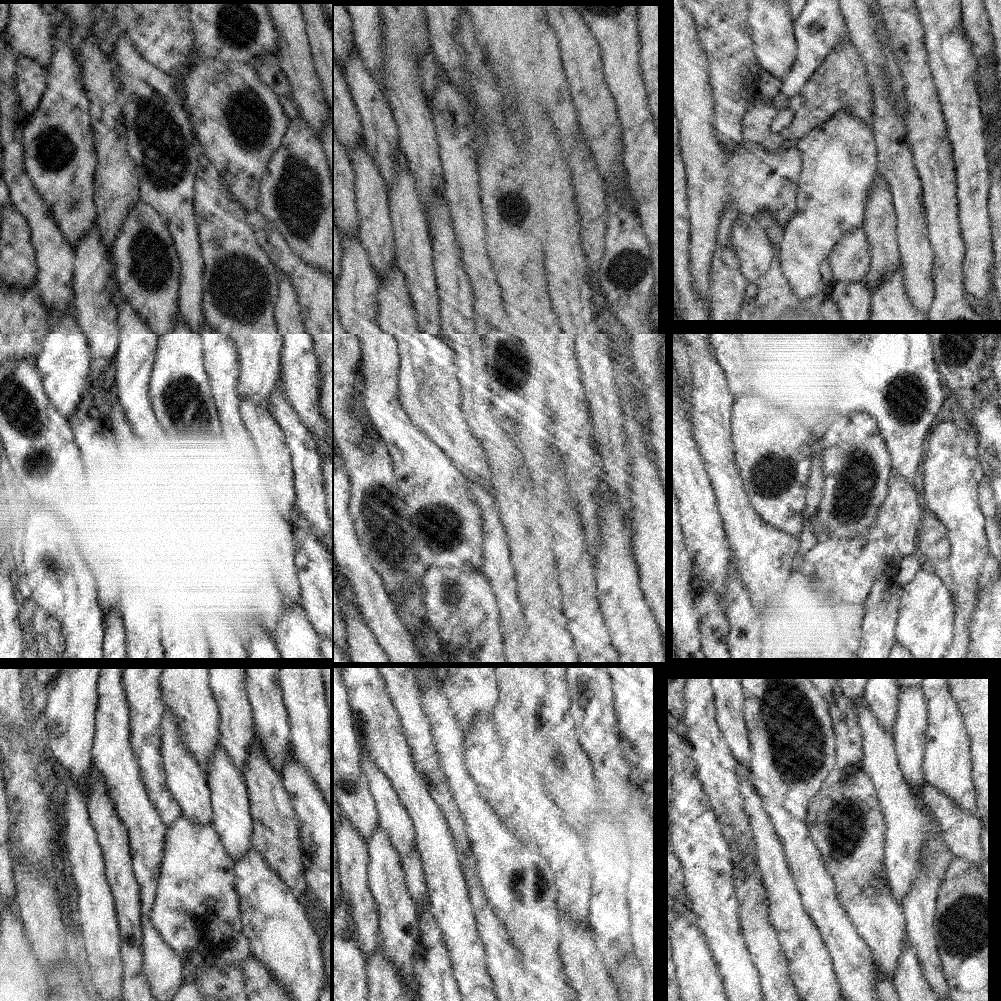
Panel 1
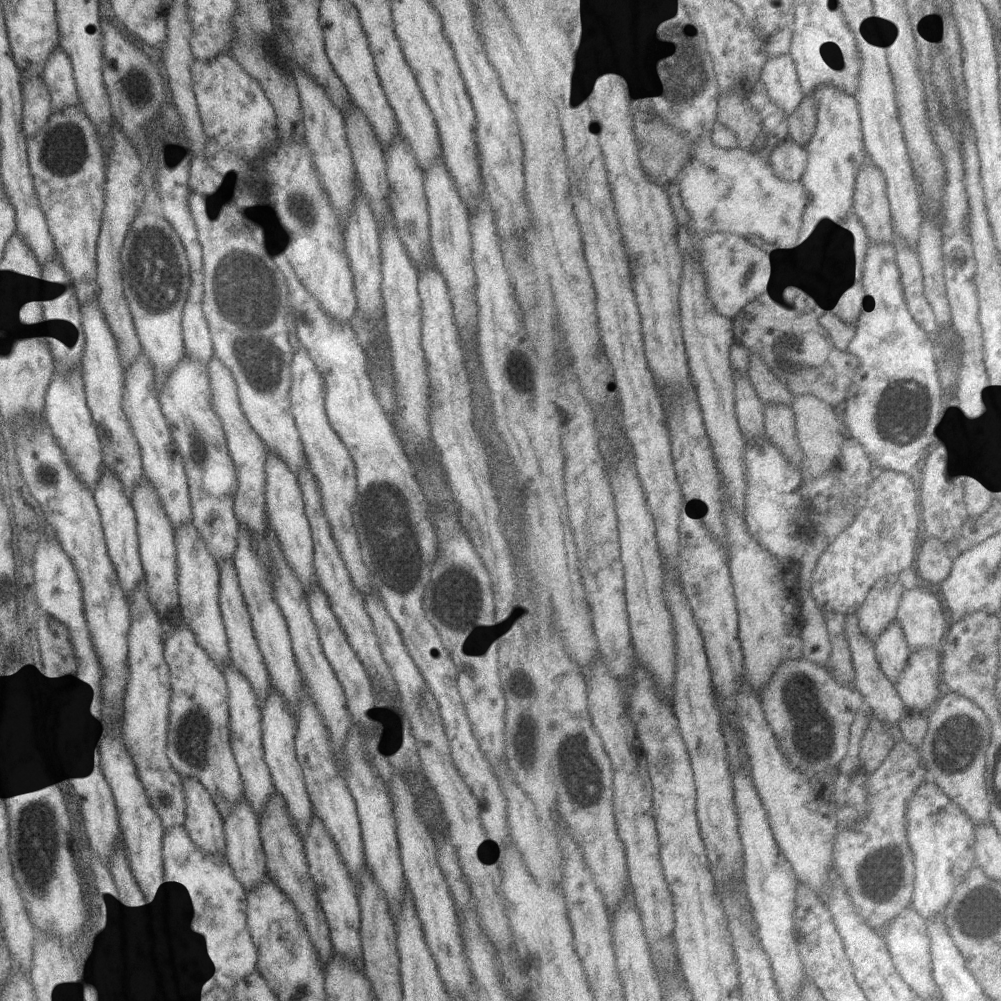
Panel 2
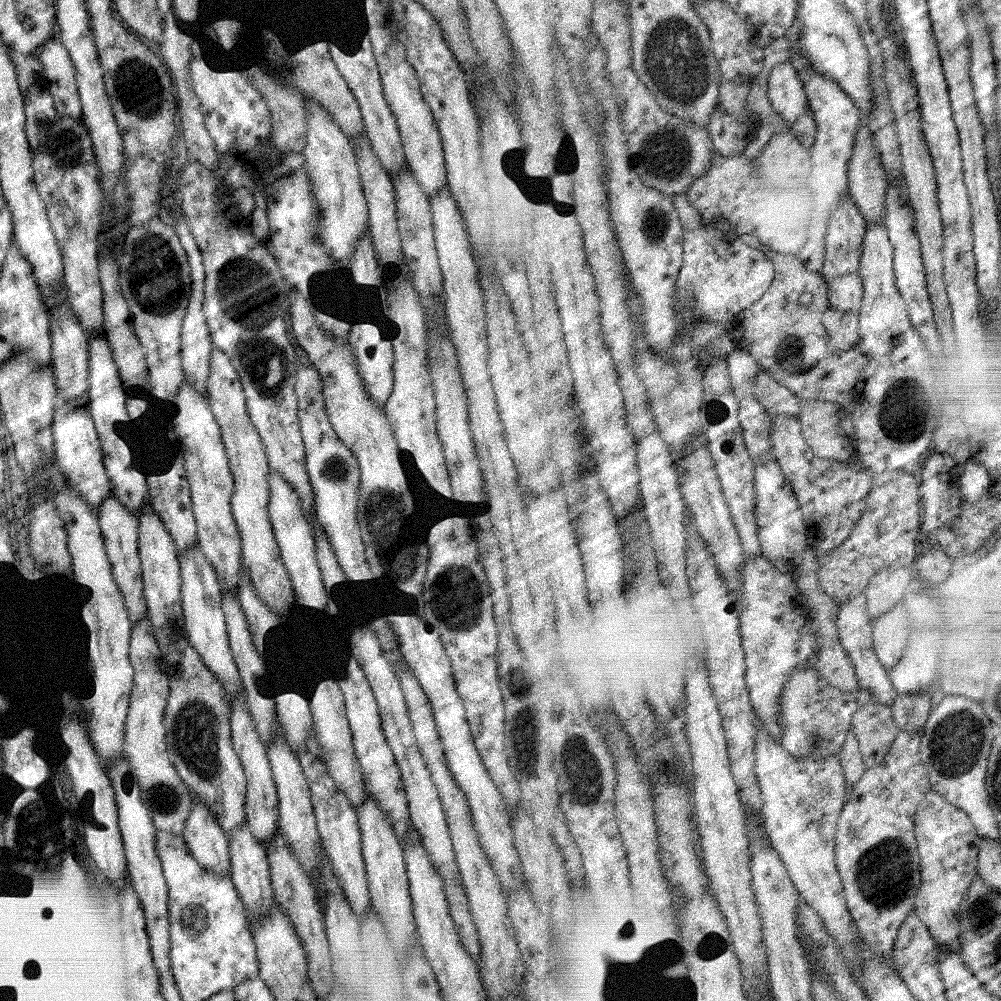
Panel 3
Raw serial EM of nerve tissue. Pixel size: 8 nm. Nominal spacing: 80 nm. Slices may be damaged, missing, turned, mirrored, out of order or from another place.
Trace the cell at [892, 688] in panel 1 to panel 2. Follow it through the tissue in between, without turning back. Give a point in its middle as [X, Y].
[893, 652]

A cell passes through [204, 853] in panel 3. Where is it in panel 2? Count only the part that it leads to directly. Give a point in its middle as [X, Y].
[204, 825]

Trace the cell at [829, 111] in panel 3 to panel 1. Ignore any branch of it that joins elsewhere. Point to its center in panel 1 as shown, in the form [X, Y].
[841, 159]

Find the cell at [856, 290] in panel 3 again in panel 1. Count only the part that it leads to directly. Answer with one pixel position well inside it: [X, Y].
[855, 300]

